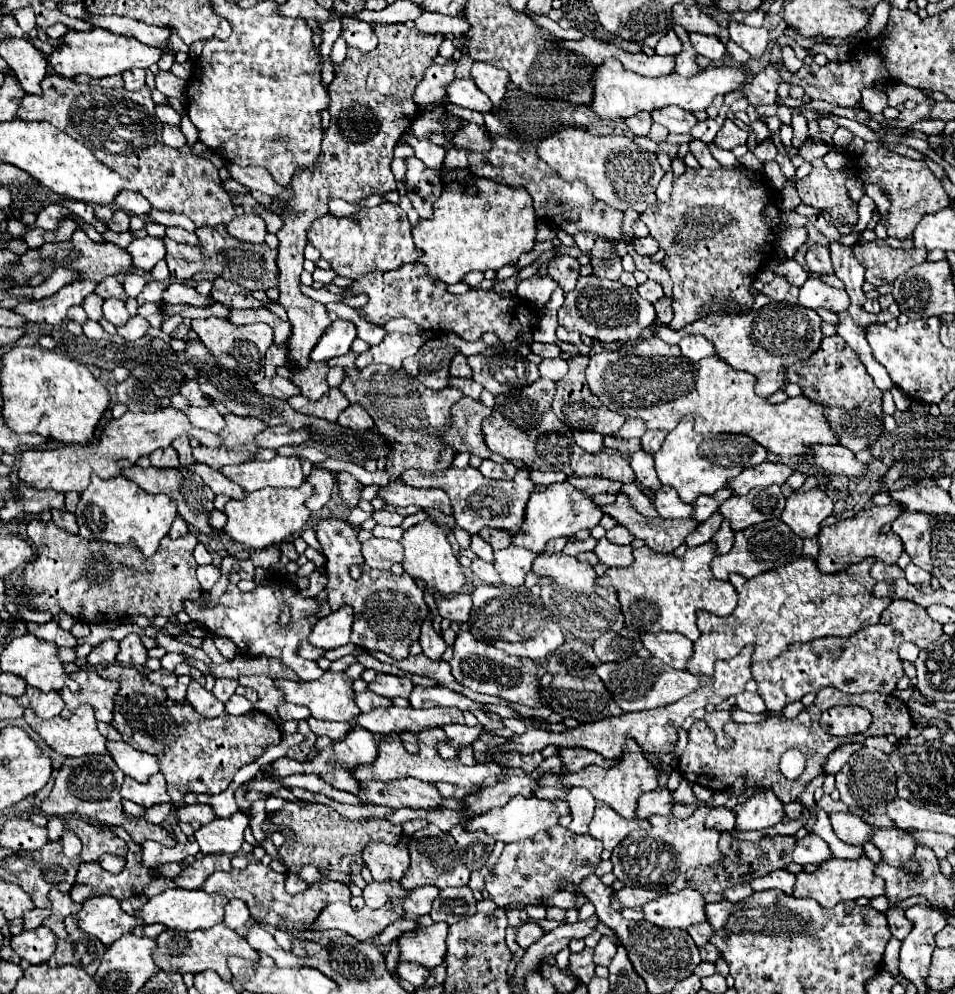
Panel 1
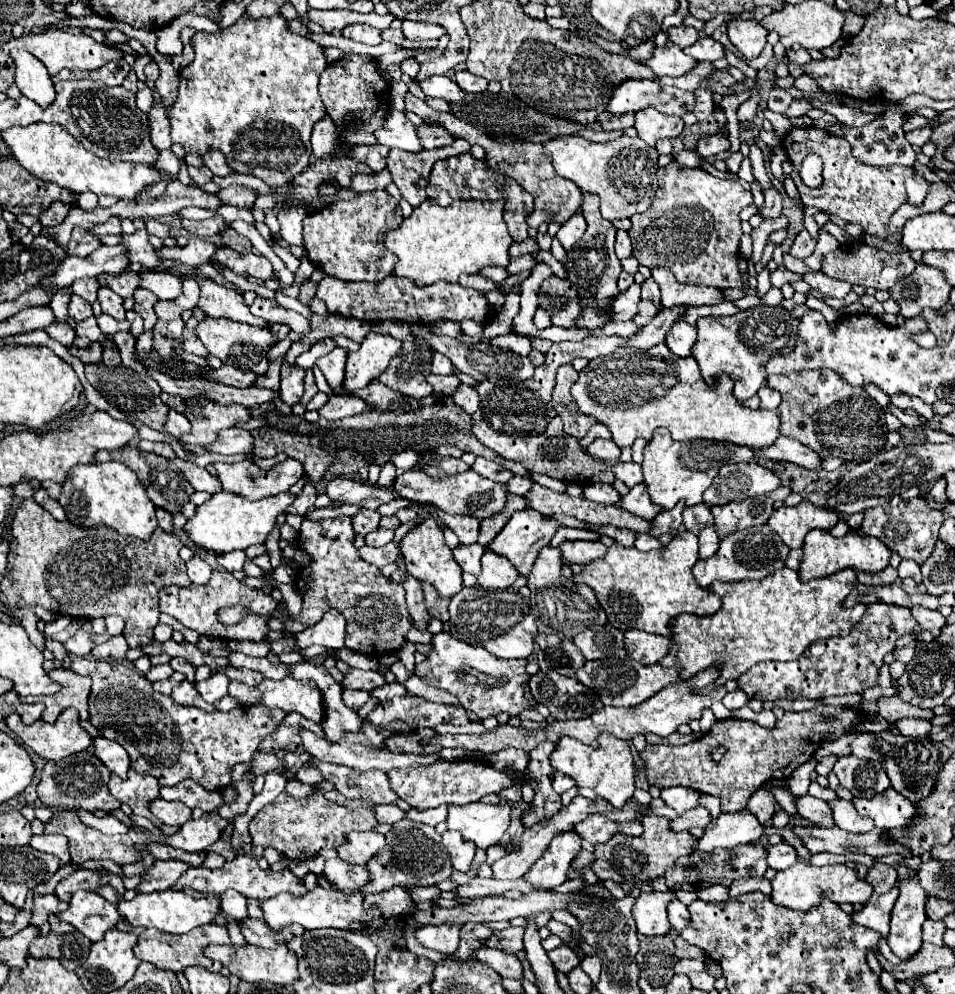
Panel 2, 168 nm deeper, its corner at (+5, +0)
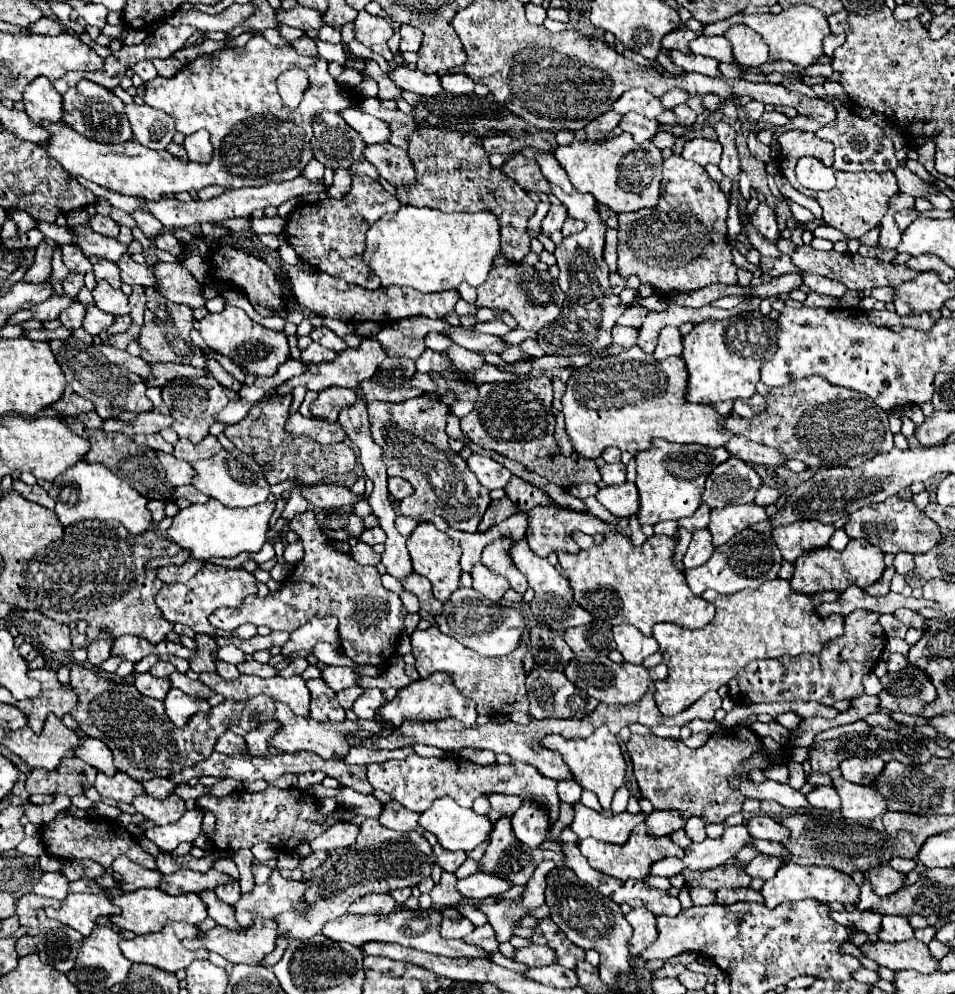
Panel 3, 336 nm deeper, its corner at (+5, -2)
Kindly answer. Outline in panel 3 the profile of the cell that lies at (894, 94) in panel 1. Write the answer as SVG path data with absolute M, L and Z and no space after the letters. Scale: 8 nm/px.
M838 100L830 102L836 106L838 110L838 118L834 126L822 126L816 134L824 140L830 140L836 146L836 154L834 154L834 168L836 170L846 170L846 172L888 172L888 170L896 170L898 168L898 158L896 158L896 148L894 142L884 134L884 130L880 126L876 126L870 120L860 118L858 114L854 114L852 110L844 108Z

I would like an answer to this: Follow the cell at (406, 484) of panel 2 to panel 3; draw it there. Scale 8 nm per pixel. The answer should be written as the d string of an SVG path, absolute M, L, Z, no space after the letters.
M388 478L388 490L390 490L392 498L396 498L396 500L404 500L406 496L410 496L410 492L414 492L410 488L410 482L402 480L402 478Z

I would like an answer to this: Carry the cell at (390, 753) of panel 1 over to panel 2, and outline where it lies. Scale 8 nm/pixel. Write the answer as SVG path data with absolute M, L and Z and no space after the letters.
M364 722L358 732L344 734L344 738L340 742L330 742L330 740L320 738L314 732L304 730L304 728L300 730L300 736L302 736L302 748L314 760L344 764L344 766L350 766L350 768L356 768L356 770L382 770L382 772L386 772L390 768L406 768L406 766L412 766L412 764L426 766L426 764L438 762L438 756L428 756L428 754L426 756L416 756L416 754L392 754L392 752L388 752L386 748L382 748L382 740L386 736L382 732L376 732L368 722Z

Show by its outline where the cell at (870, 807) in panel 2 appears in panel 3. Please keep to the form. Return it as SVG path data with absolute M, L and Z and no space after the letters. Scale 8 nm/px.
M842 776L834 780L834 788L842 800L842 816L850 820L874 820L880 814L888 812L886 798L874 788L860 786L844 780Z

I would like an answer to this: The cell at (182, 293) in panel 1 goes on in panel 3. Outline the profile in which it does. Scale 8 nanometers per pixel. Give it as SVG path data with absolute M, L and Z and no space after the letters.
M122 256L118 262L118 268L122 272L124 284L130 286L144 286L144 288L154 288L158 290L158 282L154 280L154 272L146 264L136 264L130 256Z

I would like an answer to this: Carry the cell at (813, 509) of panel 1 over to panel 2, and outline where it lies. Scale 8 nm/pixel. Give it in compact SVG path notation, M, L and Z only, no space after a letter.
M802 502L792 508L780 506L768 520L768 526L782 538L788 548L800 548L804 544L804 536L814 530L830 530L838 522L838 514L832 510L822 510L812 502Z

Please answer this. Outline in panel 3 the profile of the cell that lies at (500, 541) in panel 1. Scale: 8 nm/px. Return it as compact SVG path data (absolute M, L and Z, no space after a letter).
M506 496L500 498L500 500L492 500L492 502L490 502L490 508L486 510L486 514L484 514L484 518L482 518L478 530L480 530L480 532L486 532L486 530L490 530L494 524L498 524L498 522L510 518L512 514L516 514L516 506L514 506Z

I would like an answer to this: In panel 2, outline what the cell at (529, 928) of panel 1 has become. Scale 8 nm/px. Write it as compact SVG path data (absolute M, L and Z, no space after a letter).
M504 928L504 930L496 930L488 940L486 946L504 950L508 954L516 954L522 950L522 928Z

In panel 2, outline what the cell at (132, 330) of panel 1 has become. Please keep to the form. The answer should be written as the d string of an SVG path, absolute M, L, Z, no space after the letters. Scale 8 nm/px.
M100 314L96 318L96 322L98 322L98 326L100 326L100 330L104 334L116 334L120 330L130 330L130 322L128 320L114 320L108 314Z

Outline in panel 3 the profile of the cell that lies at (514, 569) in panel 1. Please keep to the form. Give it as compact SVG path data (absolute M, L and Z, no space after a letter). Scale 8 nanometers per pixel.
M478 562L474 568L472 568L472 588L476 588L480 594L484 594L486 598L498 602L504 592L510 588L508 580L504 576L498 576L496 572L490 572L490 568L486 568L482 562Z

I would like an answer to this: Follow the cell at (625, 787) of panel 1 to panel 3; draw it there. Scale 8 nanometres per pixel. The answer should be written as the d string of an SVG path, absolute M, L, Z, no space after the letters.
M600 726L598 732L594 732L590 738L582 738L582 740L566 740L562 736L546 736L542 740L542 744L554 752L558 752L564 760L564 764L570 768L574 780L584 788L584 790L592 790L602 808L608 810L614 792L624 784L624 774L626 774L626 760L622 756L620 744L616 740L614 734L610 734L610 730L606 726Z

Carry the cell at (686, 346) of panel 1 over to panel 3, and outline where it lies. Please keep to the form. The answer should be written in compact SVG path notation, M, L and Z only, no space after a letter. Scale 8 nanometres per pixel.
M666 326L658 336L658 346L654 350L654 356L658 360L664 360L668 356L680 356L682 354L682 334L676 326Z

